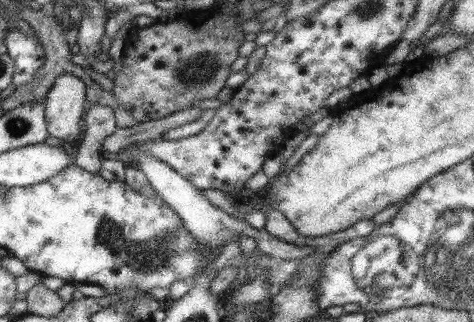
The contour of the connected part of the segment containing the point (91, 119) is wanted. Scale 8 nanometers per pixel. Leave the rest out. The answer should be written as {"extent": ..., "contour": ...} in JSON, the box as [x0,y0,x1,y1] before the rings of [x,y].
{"extent":[74,105,118,174],"contour":[[[91,105],[82,117],[85,120],[85,134],[76,150],[74,164],[98,174],[105,157],[102,151],[103,141],[118,128],[115,113],[109,106]]]}

